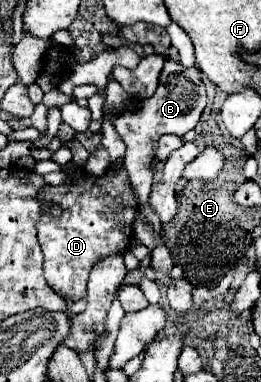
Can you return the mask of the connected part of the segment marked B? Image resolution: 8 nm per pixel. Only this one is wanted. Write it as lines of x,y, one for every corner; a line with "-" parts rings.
167,60
165,68
159,76
157,92
151,98
145,98
137,104
135,110
121,112
115,120
115,130
123,138
127,146
127,174
131,182
131,190
139,202
139,208
147,204
153,172
151,162
155,158
157,140
167,132
189,132
199,122
199,116
207,104
205,84
201,80
201,72
197,68
185,68
181,62

